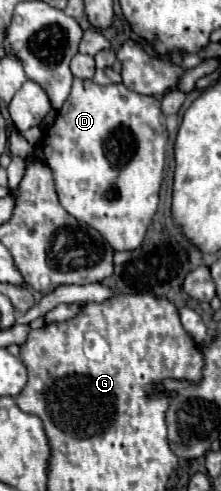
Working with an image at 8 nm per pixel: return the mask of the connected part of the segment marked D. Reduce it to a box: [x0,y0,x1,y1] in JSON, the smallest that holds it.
[42,78,166,250]

